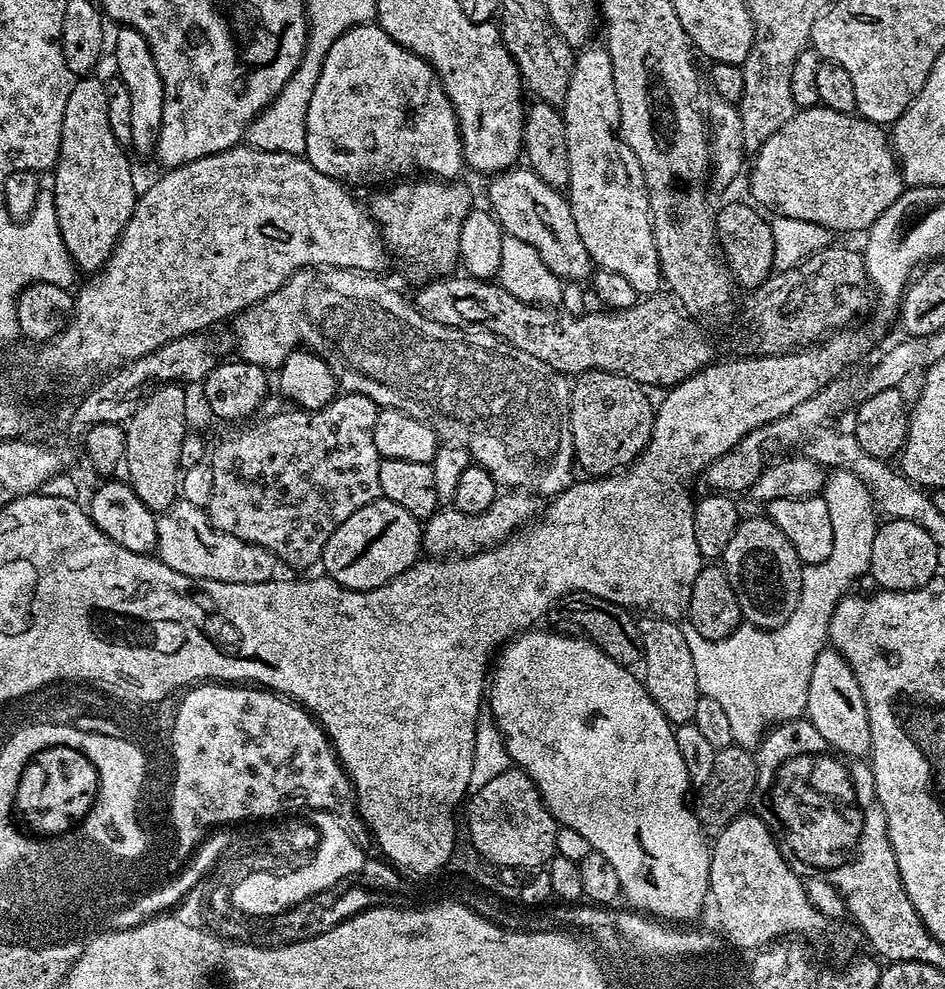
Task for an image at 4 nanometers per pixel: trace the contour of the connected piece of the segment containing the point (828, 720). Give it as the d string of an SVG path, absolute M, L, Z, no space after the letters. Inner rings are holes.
M831 646L825 647L814 662L806 719L814 726L814 730L818 730L818 734L822 734L822 738L826 738L829 748L841 756L864 758L871 753L870 718L866 710L866 698L862 698L862 686L858 686L858 678L854 678L854 670L850 670L846 658L842 658L842 654Z

